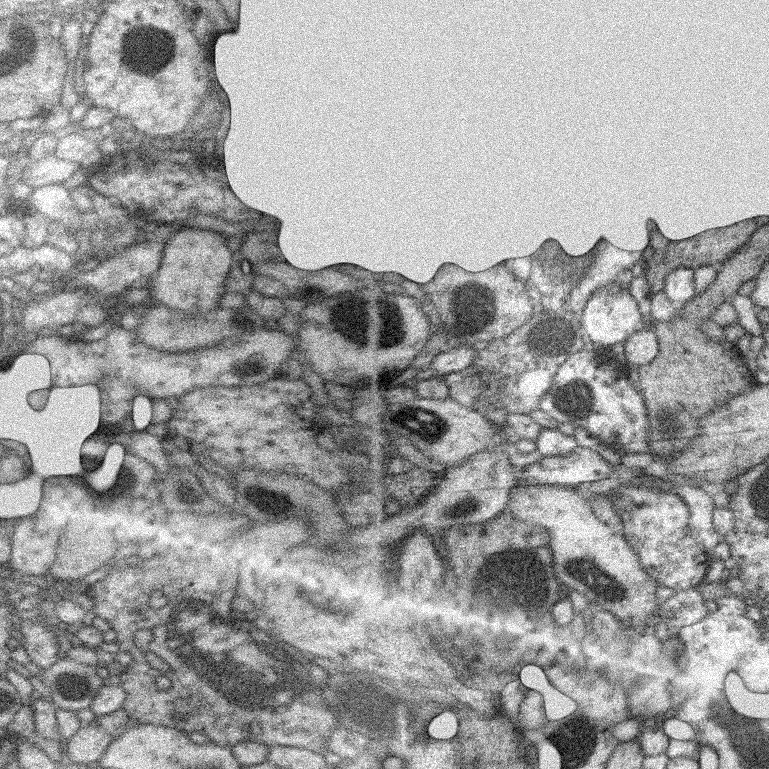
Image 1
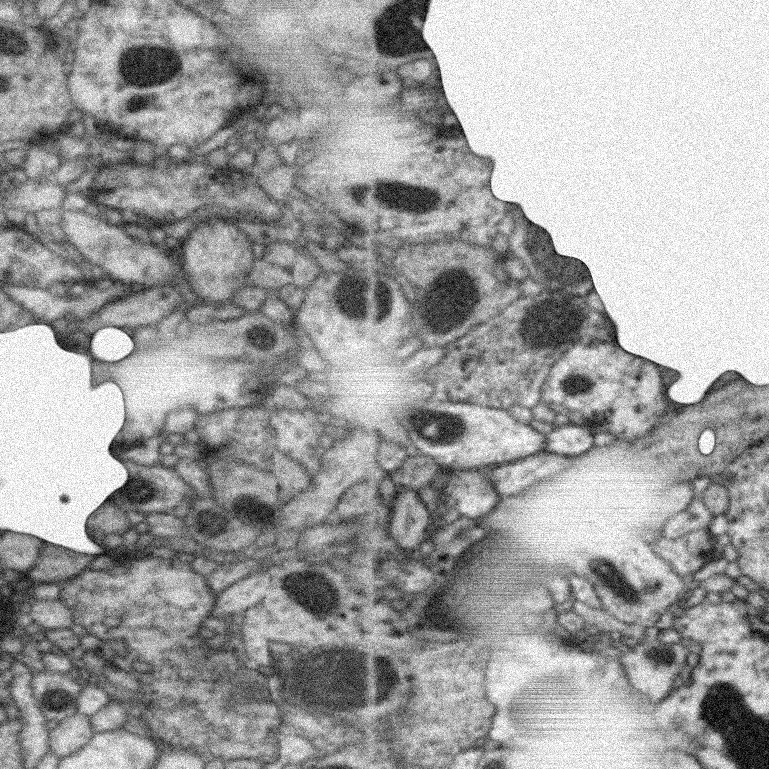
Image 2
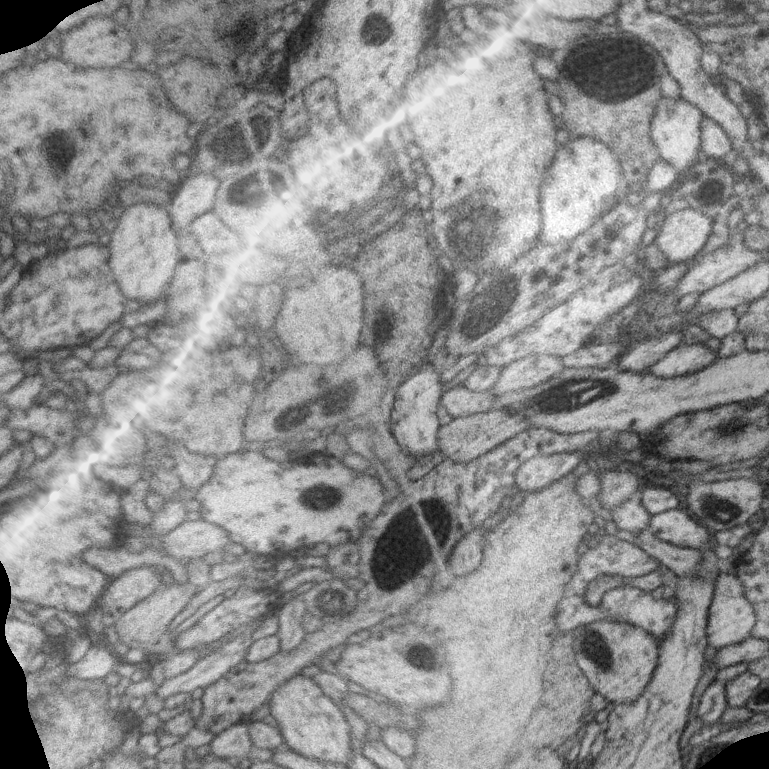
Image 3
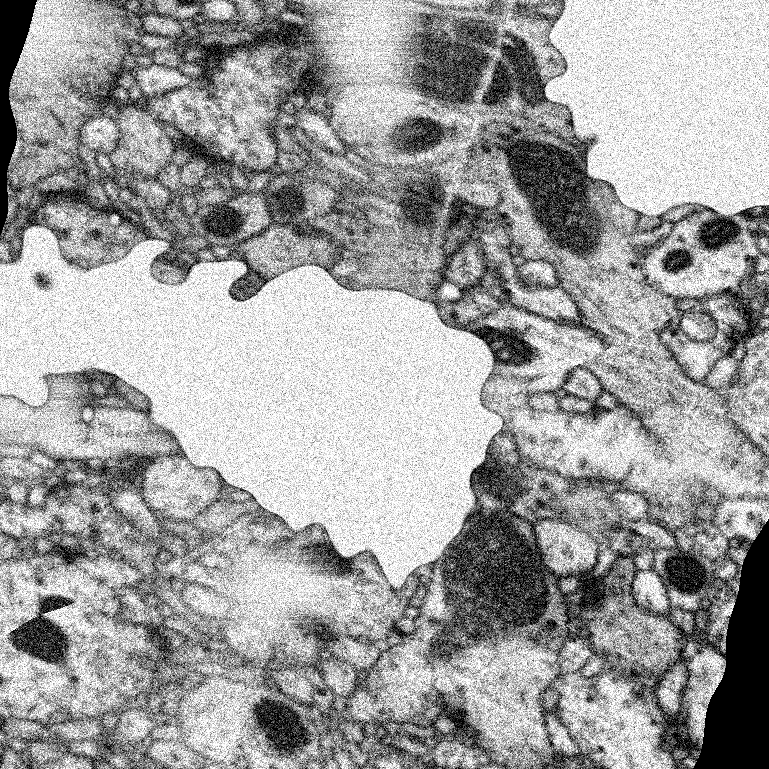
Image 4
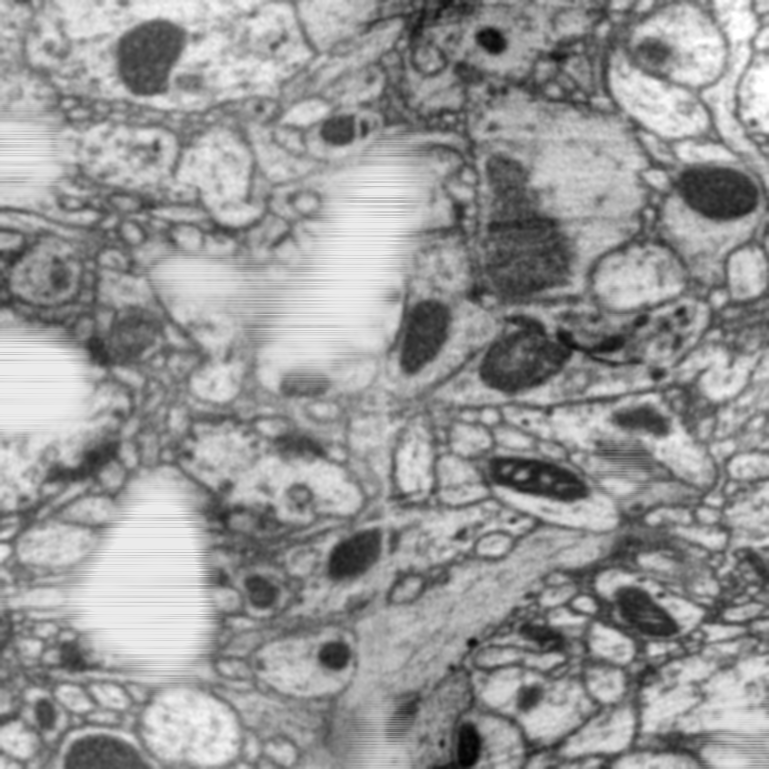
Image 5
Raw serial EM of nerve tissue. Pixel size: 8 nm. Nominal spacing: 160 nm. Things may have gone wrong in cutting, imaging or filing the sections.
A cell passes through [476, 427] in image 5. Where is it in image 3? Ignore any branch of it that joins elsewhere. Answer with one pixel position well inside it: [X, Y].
[459, 401]

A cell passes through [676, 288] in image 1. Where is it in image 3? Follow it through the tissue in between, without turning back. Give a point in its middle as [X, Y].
[678, 134]

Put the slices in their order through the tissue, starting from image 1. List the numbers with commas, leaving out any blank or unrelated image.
1, 2, 4, 5, 3

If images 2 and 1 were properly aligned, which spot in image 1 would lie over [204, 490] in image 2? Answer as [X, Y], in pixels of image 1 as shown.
[199, 475]

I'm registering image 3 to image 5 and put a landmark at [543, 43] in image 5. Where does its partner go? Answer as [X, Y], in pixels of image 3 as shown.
[416, 2]

